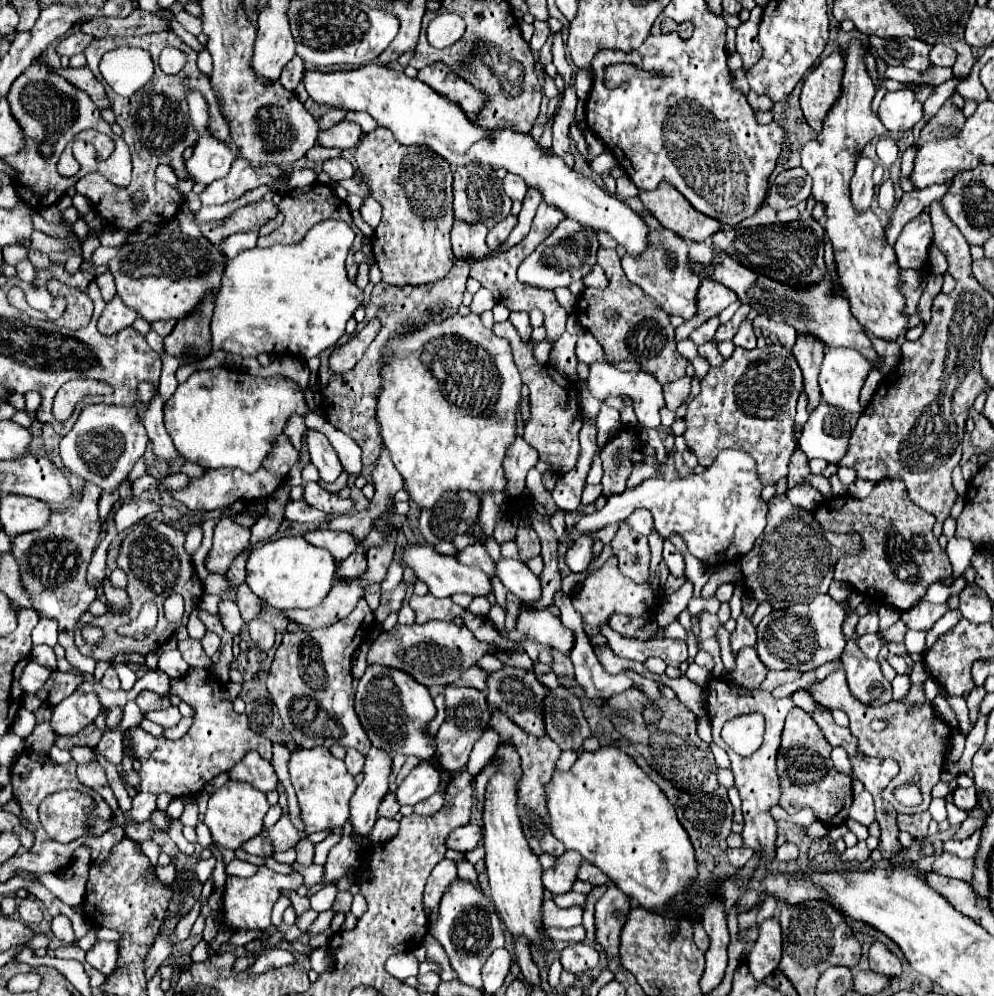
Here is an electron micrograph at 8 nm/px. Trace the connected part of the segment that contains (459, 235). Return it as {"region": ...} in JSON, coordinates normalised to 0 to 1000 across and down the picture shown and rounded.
{"region":[[[457,223],[455,229],[455,251],[459,259],[467,259],[467,255],[479,255],[479,261],[487,259],[491,253],[489,247],[489,235],[491,229],[487,225],[467,225]]]}

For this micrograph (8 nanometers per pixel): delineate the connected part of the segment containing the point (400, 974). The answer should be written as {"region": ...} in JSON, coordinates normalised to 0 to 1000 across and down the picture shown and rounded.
{"region":[[[404,956],[393,960],[388,965],[388,974],[396,981],[406,984],[421,979],[423,966],[414,956]]]}

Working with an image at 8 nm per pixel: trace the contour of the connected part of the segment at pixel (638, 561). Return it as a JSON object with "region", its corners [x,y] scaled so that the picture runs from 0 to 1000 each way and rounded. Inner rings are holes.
{"region":[[[624,526],[616,542],[616,550],[622,560],[626,576],[634,578],[640,584],[648,584],[653,580],[654,548],[650,538],[644,538],[630,526]]]}

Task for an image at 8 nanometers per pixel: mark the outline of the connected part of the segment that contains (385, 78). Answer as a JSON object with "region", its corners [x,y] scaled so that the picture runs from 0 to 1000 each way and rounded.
{"region":[[[368,64],[364,68],[348,70],[348,72],[320,72],[320,70],[308,72],[306,86],[308,86],[308,92],[312,94],[312,98],[318,100],[320,104],[342,106],[342,108],[358,110],[358,112],[368,110],[380,122],[380,127],[394,131],[394,135],[398,137],[400,143],[404,143],[406,147],[429,147],[433,153],[445,157],[453,167],[471,167],[473,163],[479,163],[479,165],[491,165],[495,169],[507,169],[509,173],[521,175],[527,179],[531,189],[543,191],[547,203],[559,207],[563,213],[567,213],[571,219],[584,223],[586,227],[592,227],[600,233],[614,235],[624,247],[630,249],[632,255],[644,257],[648,251],[652,251],[654,231],[652,231],[652,225],[646,221],[646,217],[642,213],[638,213],[630,203],[622,201],[622,197],[606,191],[600,183],[596,183],[596,179],[579,175],[565,159],[555,155],[555,151],[545,149],[535,139],[535,135],[525,135],[525,133],[517,133],[511,129],[489,131],[489,129],[477,124],[467,114],[467,110],[463,110],[463,106],[459,106],[457,102],[451,102],[451,98],[447,98],[445,94],[439,94],[439,90],[435,90],[431,84],[423,82],[421,78],[412,78],[412,82],[416,80],[416,84],[410,84],[410,78],[412,76],[408,76],[406,72],[400,72],[400,70],[382,64]]]}

